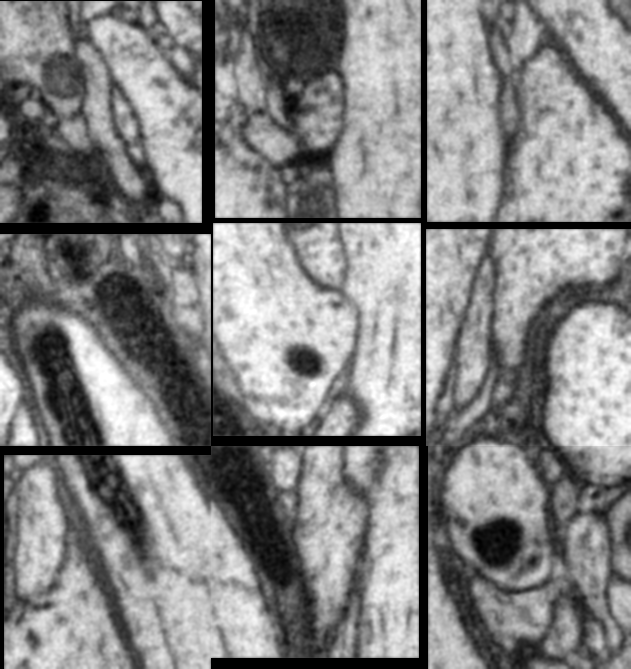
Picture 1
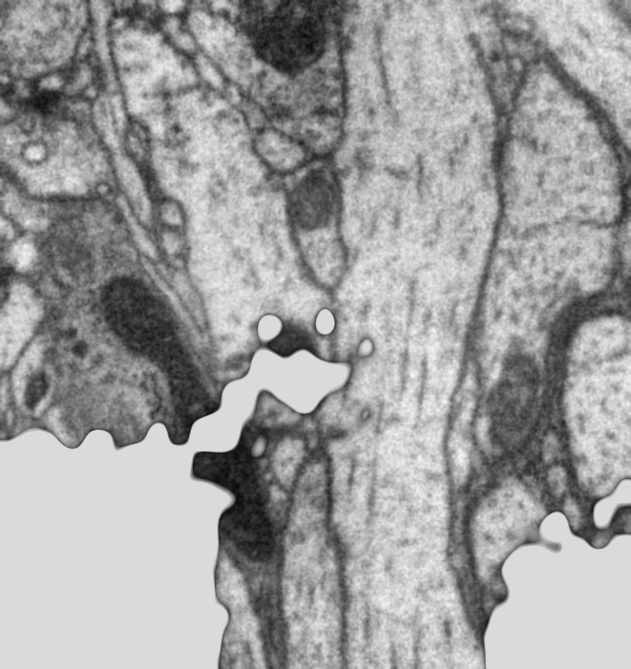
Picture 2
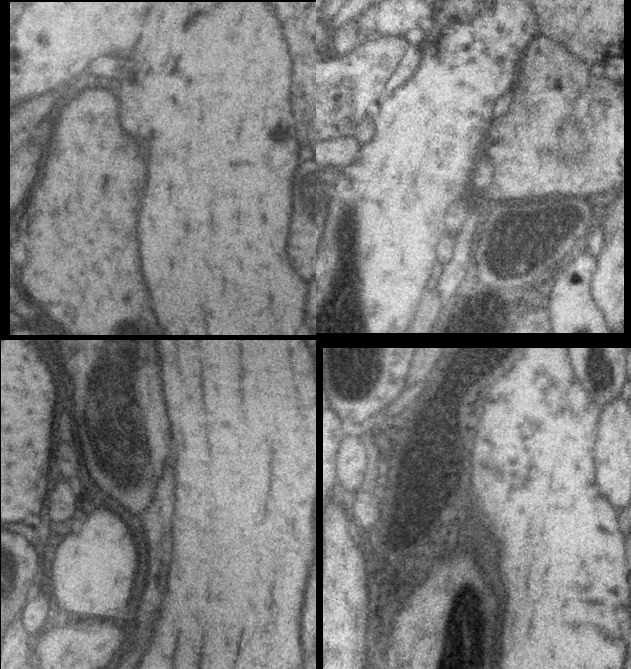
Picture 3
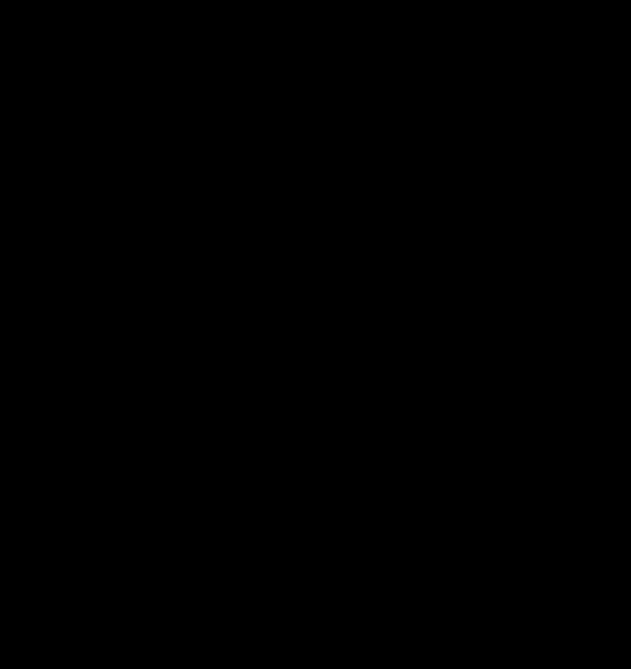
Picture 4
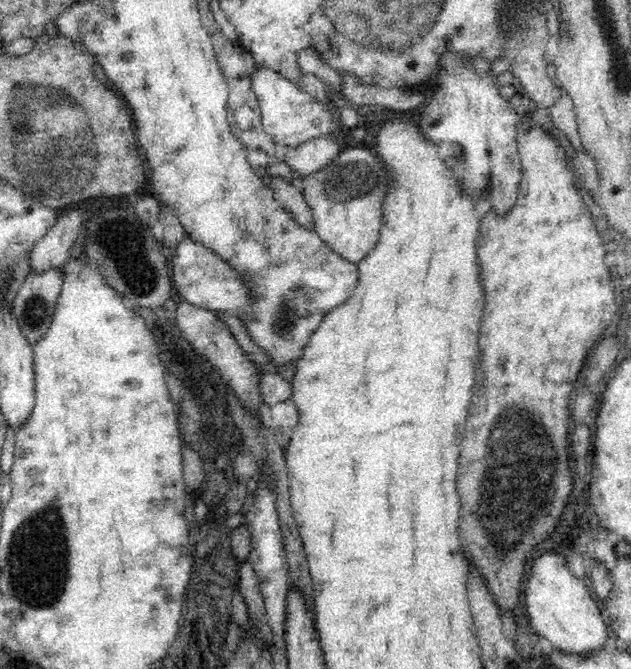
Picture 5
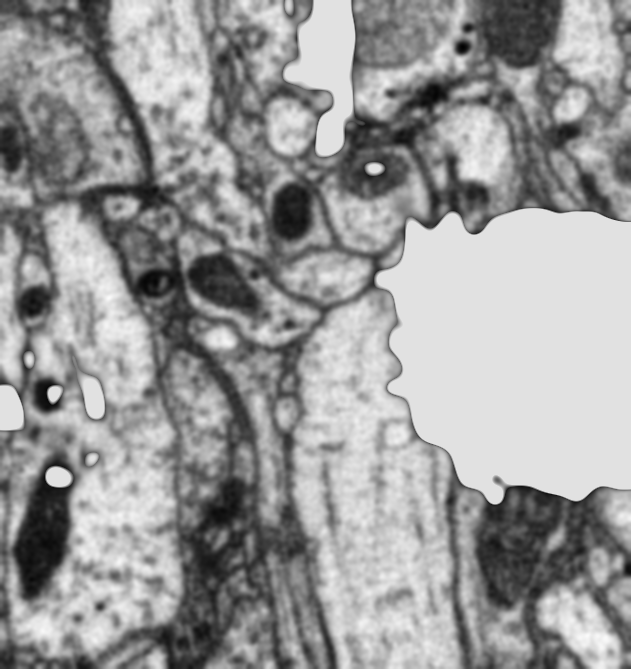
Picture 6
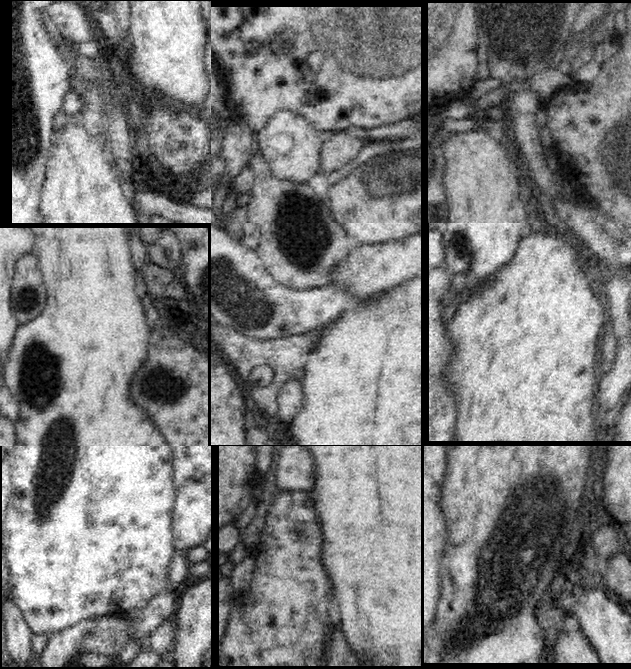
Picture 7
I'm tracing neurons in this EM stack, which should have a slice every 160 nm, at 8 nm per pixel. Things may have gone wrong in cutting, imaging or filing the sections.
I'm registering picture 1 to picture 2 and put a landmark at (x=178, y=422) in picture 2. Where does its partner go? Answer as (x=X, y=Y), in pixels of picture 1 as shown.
(x=178, y=432)

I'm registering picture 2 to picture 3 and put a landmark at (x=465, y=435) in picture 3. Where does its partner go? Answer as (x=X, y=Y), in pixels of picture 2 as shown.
(x=172, y=422)

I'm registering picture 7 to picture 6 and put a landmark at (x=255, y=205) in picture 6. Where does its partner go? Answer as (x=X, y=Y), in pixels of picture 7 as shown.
(x=254, y=212)

